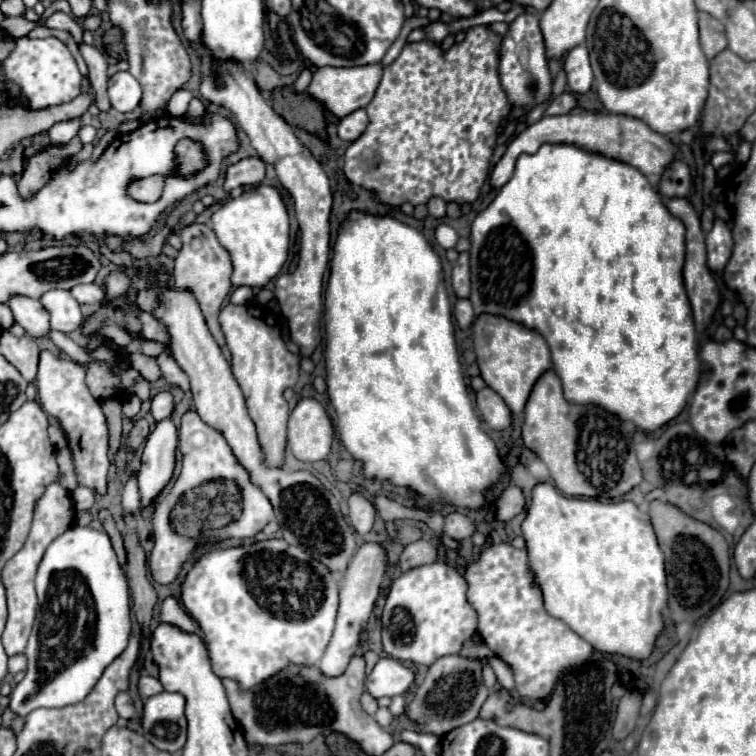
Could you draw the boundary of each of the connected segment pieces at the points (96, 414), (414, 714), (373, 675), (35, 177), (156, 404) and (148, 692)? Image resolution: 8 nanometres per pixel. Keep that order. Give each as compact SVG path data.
M44 350L40 354L36 388L38 388L38 402L42 404L44 412L54 416L66 434L74 458L78 484L104 496L108 490L108 470L110 470L108 424L100 408L100 402L94 400L94 396L90 396L90 390L86 388L86 368L74 360L62 360L52 352Z
M444 656L436 664L432 664L422 684L418 686L412 702L406 706L406 716L418 724L420 732L428 734L446 734L462 724L472 722L478 718L480 706L484 704L488 692L482 686L482 668L480 660L468 660L460 656Z
M380 658L366 678L366 688L374 698L398 696L414 686L416 672L394 658Z
M72 138L68 144L64 146L48 146L46 150L38 152L36 156L32 156L22 172L22 178L18 182L18 192L24 200L32 198L40 188L44 188L48 184L48 180L52 178L52 170L54 164L58 164L64 158L76 156L80 152L82 144L78 142L78 138Z
M160 392L158 396L152 398L152 416L156 420L162 420L166 416L170 416L174 412L174 404L172 404L172 396L168 392Z
M142 674L140 676L140 682L138 682L138 692L140 692L140 696L146 700L146 698L150 698L150 696L154 696L154 694L160 694L164 688L162 688L162 684L160 684L160 680L158 678L154 678L154 676L150 676L150 674Z

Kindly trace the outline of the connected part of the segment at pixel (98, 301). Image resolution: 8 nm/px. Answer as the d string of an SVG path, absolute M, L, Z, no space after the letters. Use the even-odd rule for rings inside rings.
M78 284L72 290L72 296L80 302L80 304L96 304L96 306L110 306L102 288L98 284Z

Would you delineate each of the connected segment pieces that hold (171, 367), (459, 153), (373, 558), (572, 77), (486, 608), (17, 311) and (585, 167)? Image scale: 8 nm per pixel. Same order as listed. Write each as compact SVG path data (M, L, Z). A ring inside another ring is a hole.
M168 352L160 354L160 356L156 358L156 364L158 364L160 372L162 372L162 378L166 378L172 386L178 386L178 388L184 390L184 392L190 390L188 376L178 368L178 364L174 362L174 358L172 358Z
M486 26L470 28L466 38L446 52L426 40L406 44L400 56L384 68L376 94L366 106L370 118L368 128L346 150L346 178L356 186L374 192L382 204L390 206L402 206L404 202L418 206L426 204L432 196L458 204L474 202L490 170L490 158L498 138L498 122L510 112L510 104L496 72L498 48L500 36Z
M362 544L356 552L356 556L352 558L348 570L344 572L344 578L340 582L340 608L338 608L338 618L336 618L336 628L332 634L332 640L322 656L322 660L316 664L316 668L324 674L324 676L342 676L342 672L346 670L350 658L356 654L358 646L360 646L360 634L366 628L366 622L372 614L374 602L378 598L378 590L384 578L384 570L386 570L386 552L382 546L378 544Z
M586 46L572 48L564 58L564 70L568 76L568 88L576 94L584 94L590 90L594 82L594 74L588 60Z
M494 544L484 548L480 558L466 570L468 602L478 612L478 636L506 666L510 666L516 682L516 692L526 700L546 700L561 674L578 664L584 664L592 656L592 646L574 634L562 620L552 618L542 600L540 588L534 584L534 572L528 564L528 552L516 550L512 544Z
M10 296L6 306L12 310L14 320L30 334L30 336L46 336L50 332L48 312L42 304L28 296Z
M544 144L536 154L522 154L516 162L516 170L512 174L512 178L498 190L496 198L490 202L490 206L486 210L482 210L474 222L472 222L472 228L470 228L470 262L472 262L472 294L470 294L470 300L472 300L472 306L474 306L474 312L476 316L480 314L496 314L496 316L502 316L502 318L508 318L512 322L518 322L526 328L532 328L532 330L538 330L546 344L550 346L550 354L552 354L552 364L554 364L554 372L558 374L558 378L562 380L562 386L564 386L564 396L566 400L570 400L570 404L594 404L594 406L600 406L600 408L606 408L608 412L614 412L620 420L624 422L634 422L636 428L644 430L644 432L654 432L658 430L660 426L668 424L670 420L674 420L686 406L688 398L694 394L694 388L698 388L698 380L702 380L702 360L700 360L700 354L698 354L698 336L696 336L696 328L694 328L694 320L692 320L692 308L688 306L688 296L686 296L686 290L684 290L684 280L682 280L682 266L684 266L684 224L674 218L664 202L660 200L660 196L654 192L654 188L648 184L648 180L642 176L642 172L638 172L636 168L624 164L624 162L618 162L618 160L610 160L610 158L604 158L600 154L590 154L582 148L576 148L576 146L560 146L560 144Z

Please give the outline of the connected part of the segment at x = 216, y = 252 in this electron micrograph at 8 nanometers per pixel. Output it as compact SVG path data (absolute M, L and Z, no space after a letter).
M186 224L180 230L180 240L182 240L182 248L180 248L180 252L174 260L176 286L178 288L188 288L188 290L194 292L212 336L216 338L216 342L220 346L224 346L226 342L224 342L224 334L222 334L220 324L218 324L218 312L220 312L226 296L232 290L232 284L230 284L230 274L232 274L230 256L226 252L226 248L222 248L218 238L214 236L212 228L208 228L206 224Z

